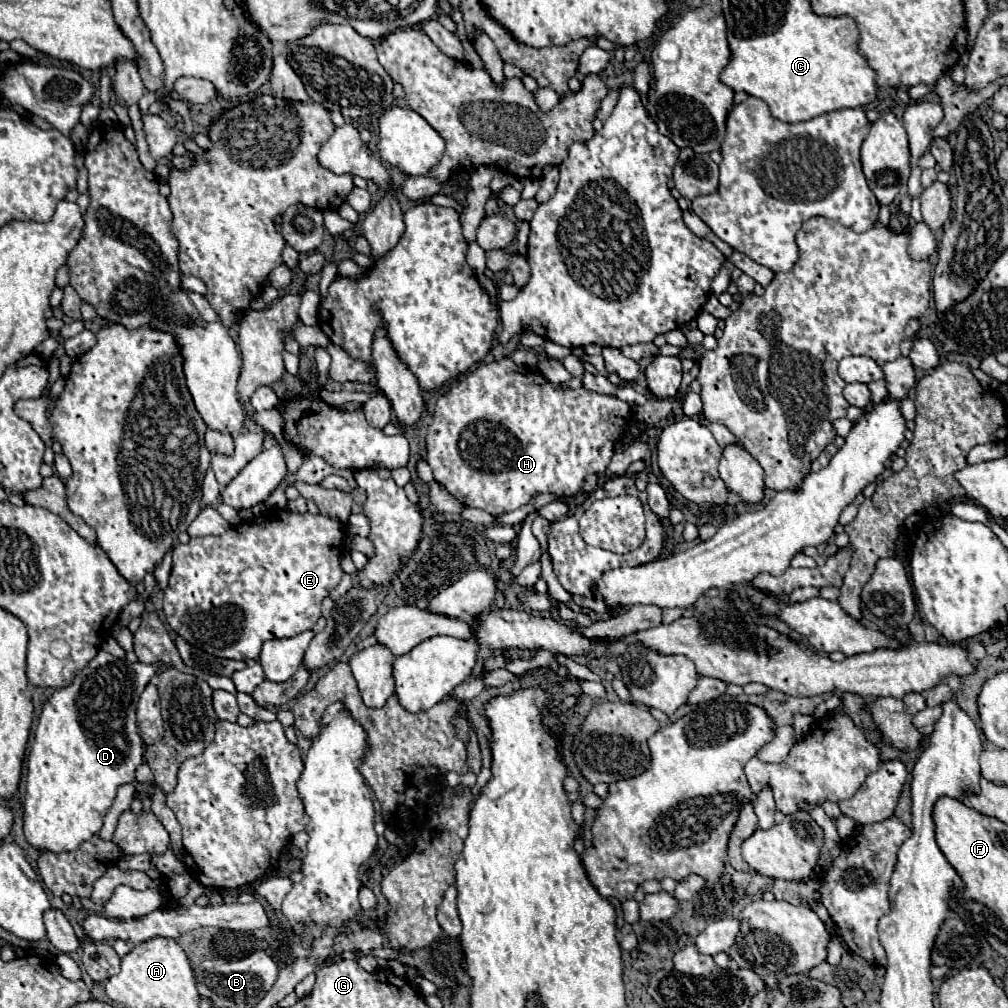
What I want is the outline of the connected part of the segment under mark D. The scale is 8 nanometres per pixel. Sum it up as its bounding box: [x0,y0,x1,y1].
[23,650,155,852]

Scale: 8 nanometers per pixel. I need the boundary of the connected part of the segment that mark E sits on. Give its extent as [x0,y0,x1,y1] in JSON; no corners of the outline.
[163,510,345,660]

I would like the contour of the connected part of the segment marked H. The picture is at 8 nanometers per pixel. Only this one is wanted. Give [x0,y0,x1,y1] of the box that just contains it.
[425,358,631,516]

